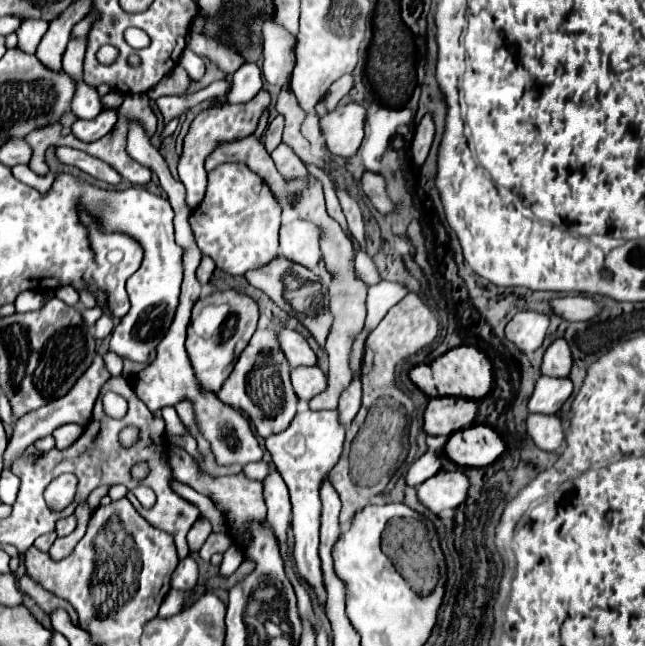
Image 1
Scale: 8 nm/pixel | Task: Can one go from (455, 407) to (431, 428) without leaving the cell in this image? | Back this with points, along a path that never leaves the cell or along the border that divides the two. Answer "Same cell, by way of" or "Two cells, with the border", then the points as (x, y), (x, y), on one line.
Same cell, by way of (439, 415)

